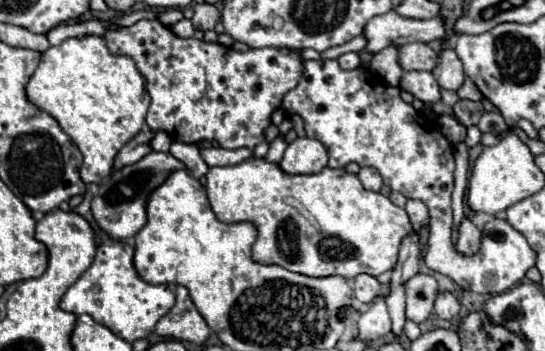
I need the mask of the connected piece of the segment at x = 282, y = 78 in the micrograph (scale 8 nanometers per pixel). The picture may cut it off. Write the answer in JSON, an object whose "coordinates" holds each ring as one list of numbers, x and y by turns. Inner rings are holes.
{"coordinates":[[140,20,130,28,108,30,104,40,112,54,130,56,136,62,138,70,144,74,152,98,148,108,150,130,164,130,180,142,216,140,226,150,254,148,264,140,264,130,270,126,272,112,280,106,284,94,296,88,296,84,300,82,300,72,304,68,300,50,268,46,248,52,236,52,220,44,208,44,196,38,180,38,160,20]]}

